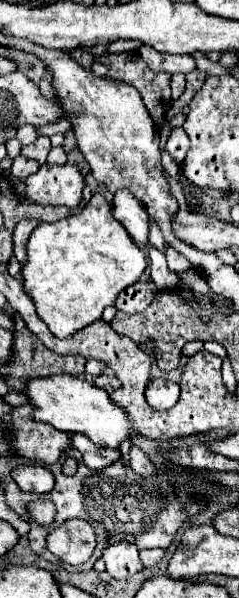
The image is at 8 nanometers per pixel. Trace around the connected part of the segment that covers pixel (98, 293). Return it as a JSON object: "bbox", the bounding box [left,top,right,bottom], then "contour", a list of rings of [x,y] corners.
{"bbox":[21,194,147,338],"contour":[[[95,194],[83,210],[57,224],[53,222],[39,224],[31,232],[25,248],[27,248],[27,260],[21,266],[23,290],[33,300],[37,316],[49,326],[49,330],[57,338],[67,338],[73,332],[85,328],[87,324],[99,320],[103,310],[115,304],[119,292],[135,284],[141,278],[143,270],[147,268],[145,254],[135,246],[125,228],[121,228],[121,224],[113,220],[111,206],[101,194]]]}

